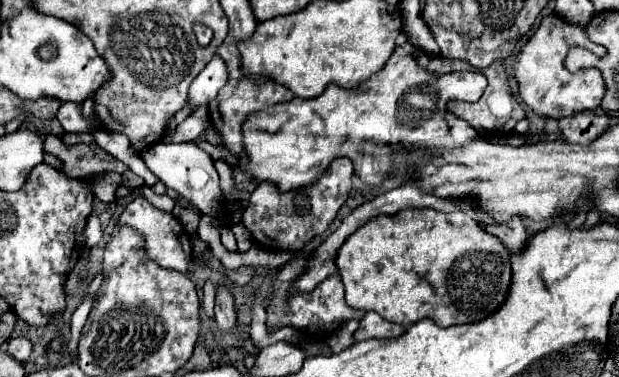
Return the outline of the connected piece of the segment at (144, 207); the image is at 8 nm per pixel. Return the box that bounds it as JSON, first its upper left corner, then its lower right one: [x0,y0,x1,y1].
[119,195,191,273]

